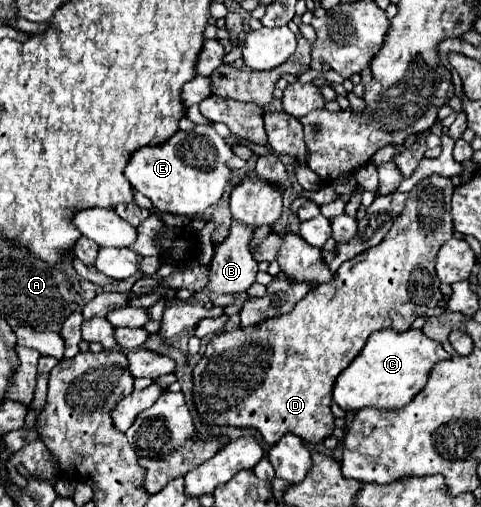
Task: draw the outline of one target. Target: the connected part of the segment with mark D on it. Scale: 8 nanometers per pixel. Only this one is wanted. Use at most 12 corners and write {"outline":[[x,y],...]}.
{"outline":[[449,177],[293,311],[215,335],[199,417],[321,443],[373,331],[443,299]]}

